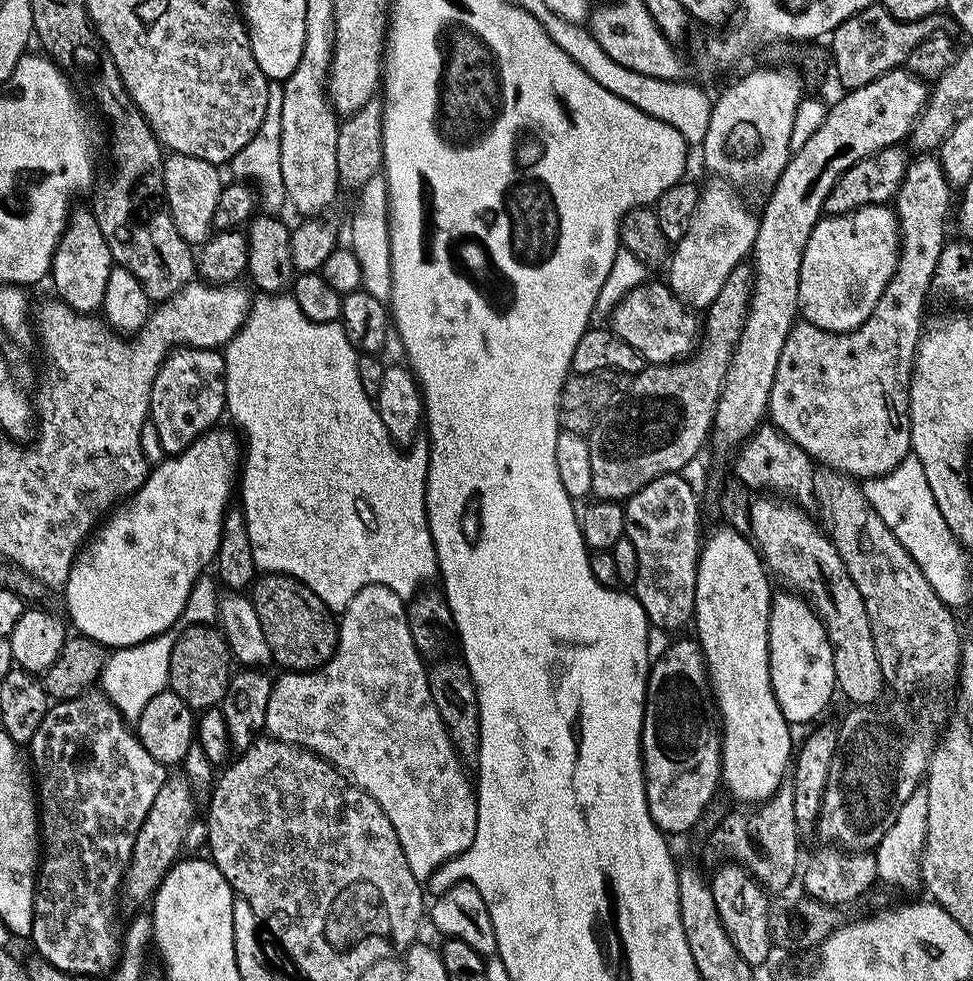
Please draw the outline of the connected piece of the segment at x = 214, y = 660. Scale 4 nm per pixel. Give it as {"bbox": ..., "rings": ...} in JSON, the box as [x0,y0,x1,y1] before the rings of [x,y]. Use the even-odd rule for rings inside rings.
{"bbox":[167,630,234,710],"rings":[[[188,630],[174,643],[170,654],[169,680],[167,687],[186,702],[193,710],[203,710],[219,705],[232,679],[234,661],[223,631],[216,630],[213,636],[203,636],[203,631]]]}

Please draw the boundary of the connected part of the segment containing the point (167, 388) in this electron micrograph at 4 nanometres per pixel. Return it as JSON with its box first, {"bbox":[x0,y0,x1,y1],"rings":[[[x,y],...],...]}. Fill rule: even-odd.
{"bbox":[150,346,226,454],"rings":[[[180,346],[164,360],[152,387],[150,428],[156,431],[156,440],[164,454],[179,454],[205,432],[226,412],[226,382],[224,381],[224,358],[211,348]]]}

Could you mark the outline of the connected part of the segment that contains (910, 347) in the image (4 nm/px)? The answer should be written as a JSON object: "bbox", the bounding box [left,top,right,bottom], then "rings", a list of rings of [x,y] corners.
{"bbox":[767,154,954,478],"rings":[[[920,154],[909,163],[905,172],[905,178],[901,183],[900,189],[894,197],[894,211],[897,219],[900,221],[900,235],[902,237],[902,247],[900,250],[900,261],[896,267],[894,278],[882,290],[882,298],[878,298],[878,306],[866,318],[862,326],[858,326],[849,332],[827,332],[814,324],[807,322],[797,322],[792,325],[790,334],[786,338],[786,346],[782,346],[782,358],[778,358],[778,370],[774,374],[774,386],[770,390],[768,399],[767,415],[772,416],[771,423],[779,428],[785,436],[788,436],[797,444],[802,451],[808,453],[815,461],[825,460],[828,464],[833,464],[833,469],[847,474],[853,478],[871,478],[874,476],[885,476],[890,470],[894,470],[904,459],[912,452],[912,430],[908,422],[908,391],[912,385],[912,368],[916,365],[916,348],[920,345],[922,335],[922,320],[920,324],[920,315],[924,312],[924,303],[928,300],[928,292],[933,291],[932,275],[935,273],[935,267],[938,266],[938,254],[942,254],[946,243],[944,236],[944,223],[948,220],[948,207],[953,207],[954,189],[949,184],[948,179],[939,159],[932,154]]]}

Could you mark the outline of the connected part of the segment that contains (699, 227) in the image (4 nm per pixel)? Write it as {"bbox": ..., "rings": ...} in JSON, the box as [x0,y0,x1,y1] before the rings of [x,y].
{"bbox":[668,176,759,310],"rings":[[[717,176],[710,179],[701,187],[694,218],[686,234],[675,243],[668,260],[669,288],[694,310],[706,310],[721,293],[730,271],[751,253],[759,224],[757,213],[748,208],[731,181]]]}

